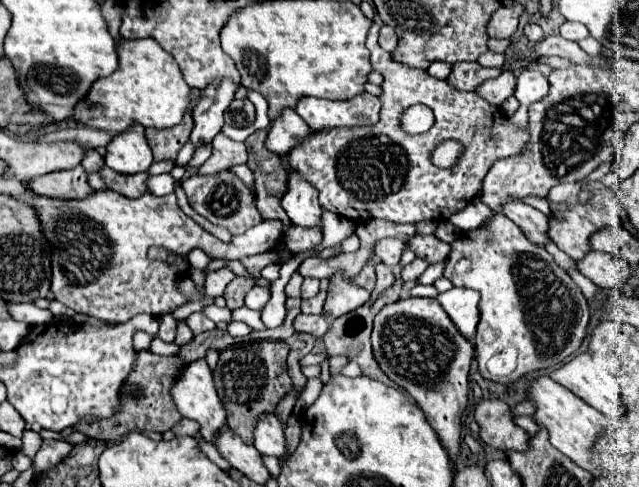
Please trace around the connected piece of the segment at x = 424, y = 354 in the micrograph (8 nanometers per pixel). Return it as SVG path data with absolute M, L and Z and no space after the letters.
M399 299L385 305L373 325L373 353L389 379L403 387L423 409L429 425L437 431L451 459L459 455L461 413L469 397L469 365L473 343L455 331L437 299Z

